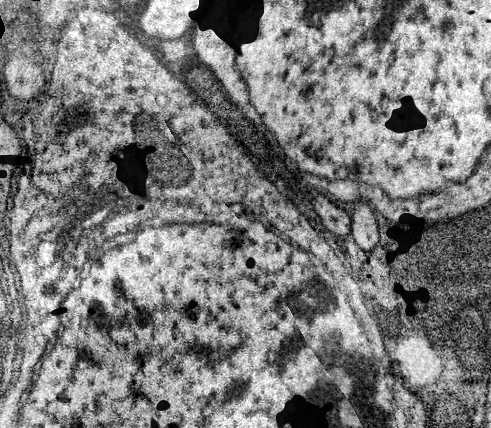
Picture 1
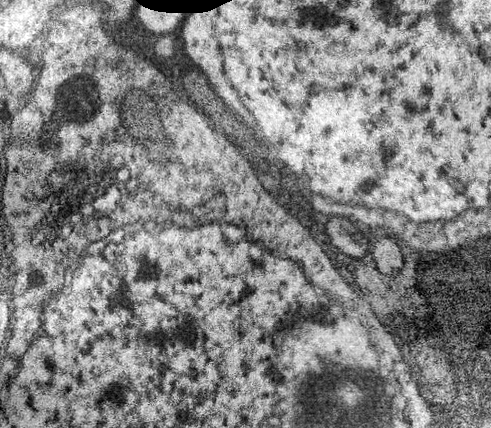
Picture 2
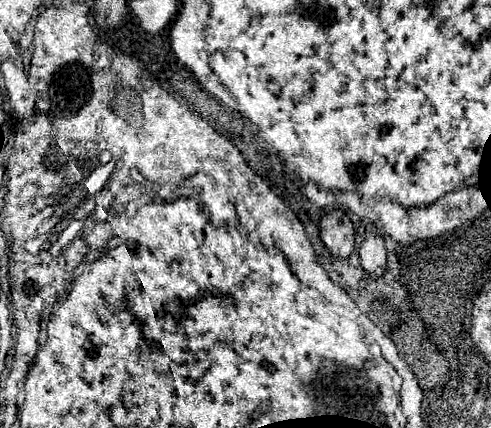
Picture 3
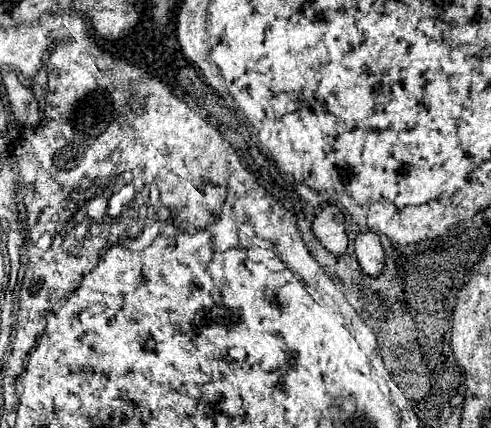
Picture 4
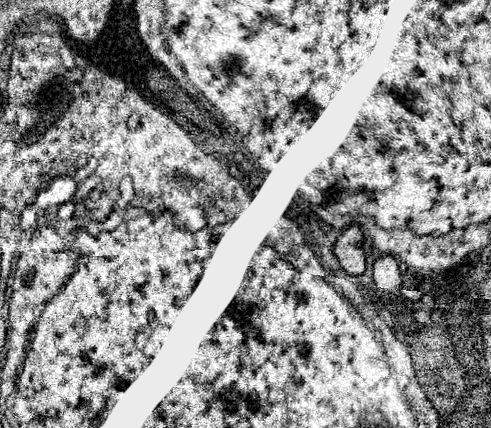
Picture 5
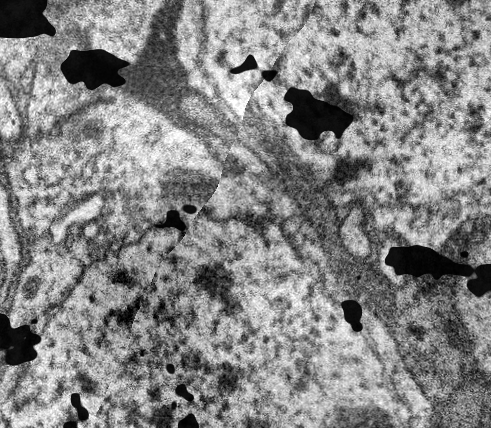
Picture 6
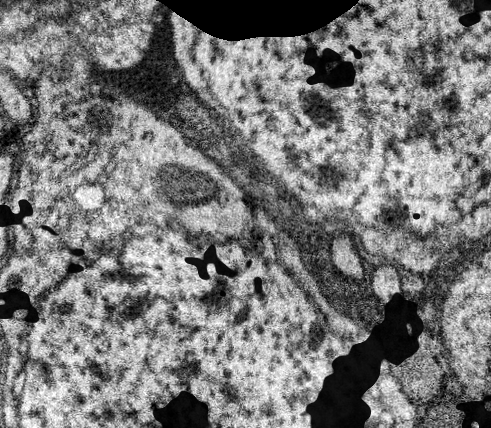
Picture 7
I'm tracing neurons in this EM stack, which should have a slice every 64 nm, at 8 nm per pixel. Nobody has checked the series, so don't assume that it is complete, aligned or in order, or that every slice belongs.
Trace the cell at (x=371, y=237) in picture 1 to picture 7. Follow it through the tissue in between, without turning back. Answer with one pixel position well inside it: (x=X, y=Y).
(x=386, y=287)

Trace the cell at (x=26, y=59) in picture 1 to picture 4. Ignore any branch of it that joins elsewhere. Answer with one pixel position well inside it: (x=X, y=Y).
(x=23, y=102)

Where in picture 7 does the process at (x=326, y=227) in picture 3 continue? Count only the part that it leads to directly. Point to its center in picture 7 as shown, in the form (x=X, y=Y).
(x=345, y=256)

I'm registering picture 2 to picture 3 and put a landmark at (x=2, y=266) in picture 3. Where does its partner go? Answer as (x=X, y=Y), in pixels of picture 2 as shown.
(x=6, y=258)

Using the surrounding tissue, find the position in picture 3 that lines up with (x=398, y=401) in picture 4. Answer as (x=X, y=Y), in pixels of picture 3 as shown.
(x=396, y=371)

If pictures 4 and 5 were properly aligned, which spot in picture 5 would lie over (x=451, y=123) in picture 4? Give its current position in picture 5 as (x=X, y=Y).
(x=488, y=148)

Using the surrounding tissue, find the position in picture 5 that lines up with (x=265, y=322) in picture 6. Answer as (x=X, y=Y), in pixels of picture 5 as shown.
(x=288, y=343)

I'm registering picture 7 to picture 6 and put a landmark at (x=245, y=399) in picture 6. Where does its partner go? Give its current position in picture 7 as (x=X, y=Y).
(x=245, y=411)

